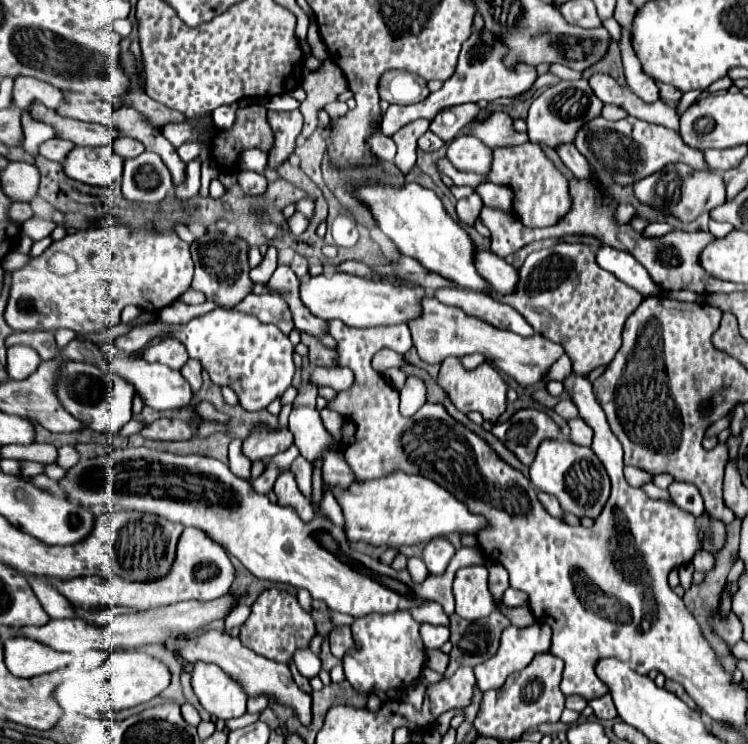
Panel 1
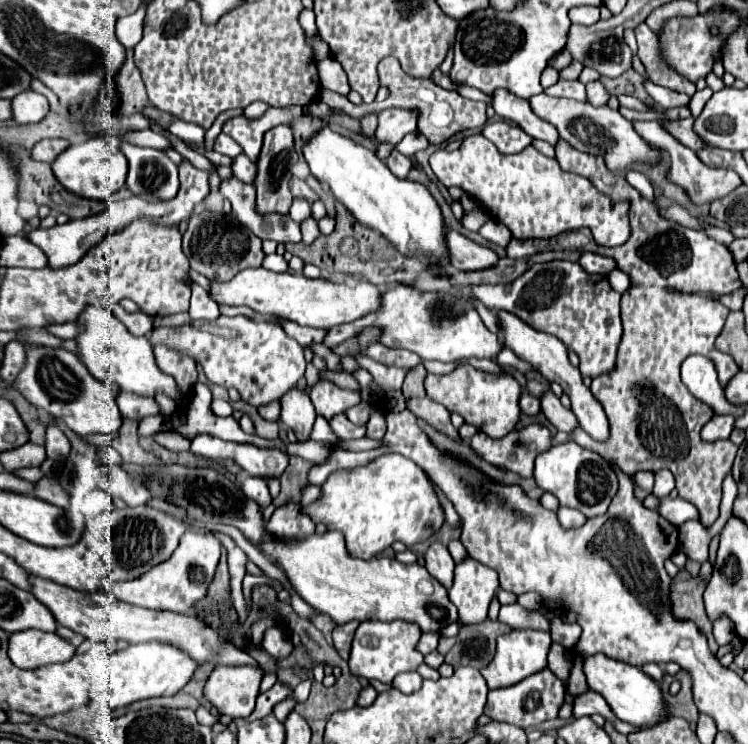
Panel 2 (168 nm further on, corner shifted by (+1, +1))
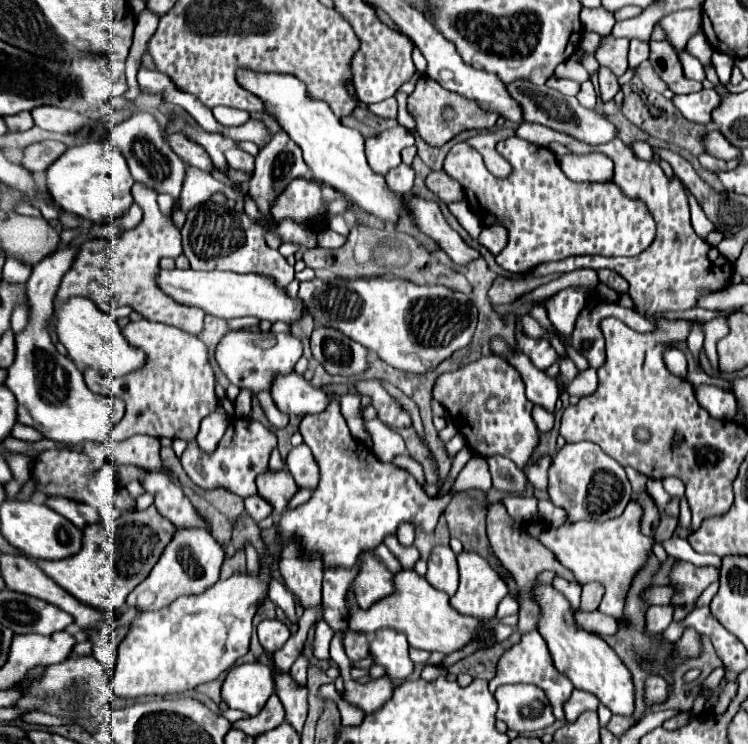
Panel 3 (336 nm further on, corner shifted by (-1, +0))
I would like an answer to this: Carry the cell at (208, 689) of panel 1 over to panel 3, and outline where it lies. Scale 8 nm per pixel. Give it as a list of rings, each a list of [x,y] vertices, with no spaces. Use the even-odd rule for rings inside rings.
[[[260,662],[234,666],[222,686],[222,700],[248,716],[258,714],[274,694],[272,668]]]

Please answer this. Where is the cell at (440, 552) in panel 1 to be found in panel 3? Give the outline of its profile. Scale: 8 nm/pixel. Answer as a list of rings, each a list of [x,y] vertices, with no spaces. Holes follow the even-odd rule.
[[[450,546],[434,549],[428,560],[426,580],[436,588],[452,596],[458,586],[458,564]]]

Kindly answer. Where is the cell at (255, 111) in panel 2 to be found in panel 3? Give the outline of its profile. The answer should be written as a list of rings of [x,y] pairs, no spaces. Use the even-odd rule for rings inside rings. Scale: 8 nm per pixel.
[[[226,106],[213,108],[212,113],[216,120],[226,127],[240,126],[250,119],[249,112]]]

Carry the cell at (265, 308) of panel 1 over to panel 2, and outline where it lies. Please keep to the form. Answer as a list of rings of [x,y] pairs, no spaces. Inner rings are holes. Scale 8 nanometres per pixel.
[[[280,321],[280,327],[292,337],[296,339],[302,347],[308,347],[310,343],[322,343],[326,331],[324,329],[314,329],[314,327],[306,327],[306,325],[294,325],[294,321]]]

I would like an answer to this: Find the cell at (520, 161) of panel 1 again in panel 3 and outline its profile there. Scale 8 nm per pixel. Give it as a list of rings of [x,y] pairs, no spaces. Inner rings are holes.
[[[518,136],[500,140],[496,144],[496,148],[514,168],[512,174],[504,180],[490,174],[484,166],[482,154],[478,150],[474,150],[472,146],[468,146],[466,142],[452,146],[452,150],[448,152],[448,156],[444,160],[444,170],[462,184],[464,194],[482,226],[502,224],[508,230],[508,244],[496,256],[496,264],[502,266],[506,272],[526,276],[538,264],[564,260],[568,256],[594,256],[594,254],[598,254],[598,256],[636,256],[654,242],[656,222],[654,222],[648,206],[640,200],[630,200],[620,190],[620,186],[616,186],[614,182],[576,184],[566,178],[566,174],[562,172],[558,160],[556,160],[556,154],[550,148],[536,146]]]

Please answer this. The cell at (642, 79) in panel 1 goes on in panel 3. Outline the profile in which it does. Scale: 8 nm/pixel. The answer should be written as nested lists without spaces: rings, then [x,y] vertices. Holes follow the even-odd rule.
[[[700,90],[686,96],[676,96],[674,106],[682,112],[682,116],[690,122],[708,124],[712,122],[712,110],[720,106],[720,96],[716,90]]]

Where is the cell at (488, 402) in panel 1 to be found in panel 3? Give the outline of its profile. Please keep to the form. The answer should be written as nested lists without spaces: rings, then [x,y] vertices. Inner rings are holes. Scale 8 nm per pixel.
[[[484,356],[454,372],[442,374],[434,386],[434,400],[448,410],[474,454],[482,458],[510,458],[520,470],[532,460],[532,454],[540,444],[540,434],[532,420],[534,404],[524,396],[520,374],[500,356]]]

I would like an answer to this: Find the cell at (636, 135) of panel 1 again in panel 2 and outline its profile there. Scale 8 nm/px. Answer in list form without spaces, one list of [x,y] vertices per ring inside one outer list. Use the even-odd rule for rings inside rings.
[[[546,93],[532,95],[528,101],[530,101],[530,107],[534,109],[534,113],[538,117],[542,117],[544,121],[552,123],[558,129],[558,133],[564,141],[574,145],[574,149],[578,149],[578,151],[594,153],[594,155],[604,157],[606,167],[610,171],[624,171],[624,169],[628,169],[636,163],[658,165],[660,159],[662,159],[660,147],[642,139],[636,133],[636,129],[632,127],[632,121],[624,119],[618,111],[612,111],[608,105],[592,107],[590,103],[556,99],[556,97],[548,97]]]

